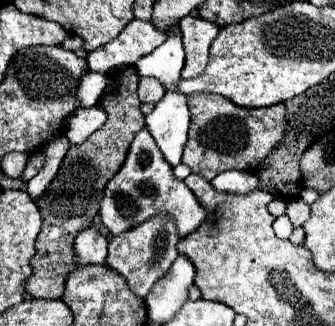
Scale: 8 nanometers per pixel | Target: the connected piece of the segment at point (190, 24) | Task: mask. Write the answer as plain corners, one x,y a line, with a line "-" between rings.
192,16
182,18
178,26
186,50
186,64
182,70
182,78
196,78
206,70
208,48
218,34
218,26
214,22
192,18

